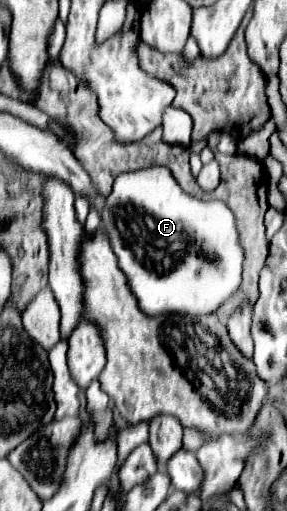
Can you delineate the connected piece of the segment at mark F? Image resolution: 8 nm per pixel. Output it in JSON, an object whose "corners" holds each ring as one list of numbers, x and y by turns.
{"corners":[[155,165,119,175,111,195,105,201,101,219,105,231,109,233,111,247,119,259,119,267,131,283,131,291,139,299,139,309,147,315,209,315,217,311,227,299,231,299,241,285,245,253,239,243,231,209,223,201,201,201,187,195,175,183,167,167]]}

